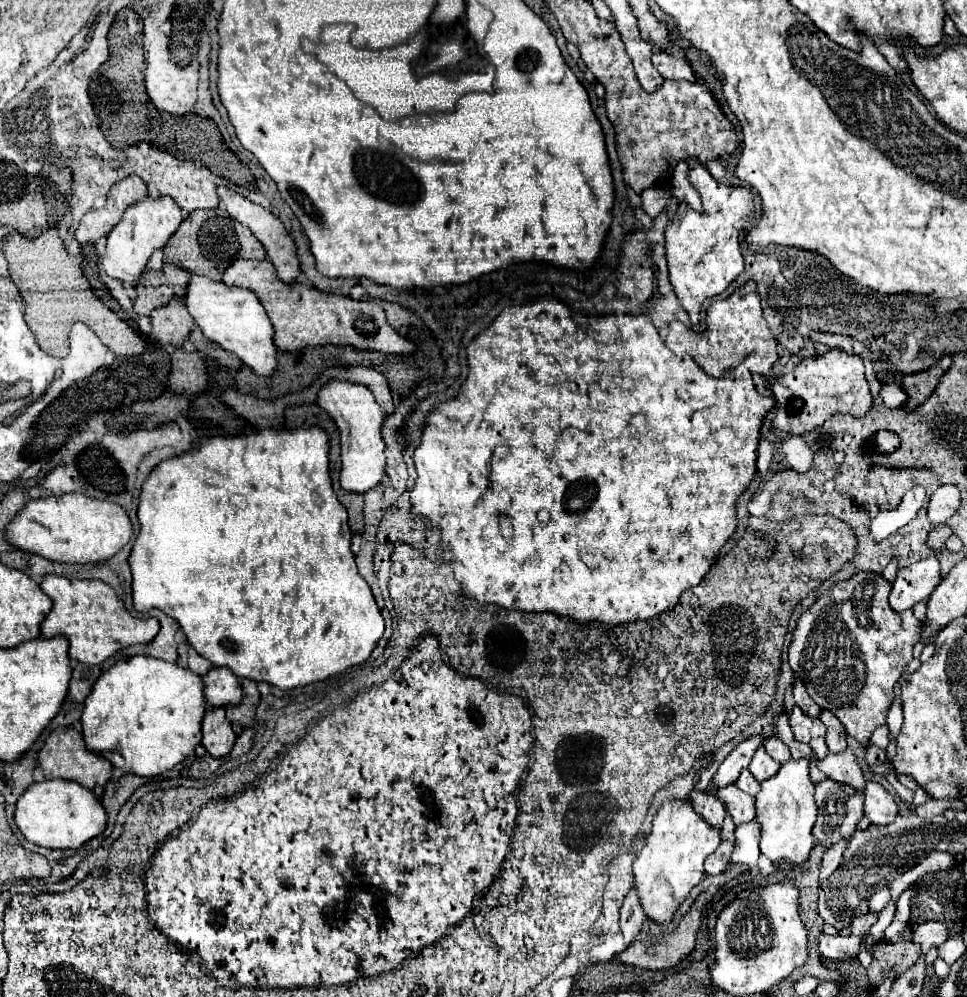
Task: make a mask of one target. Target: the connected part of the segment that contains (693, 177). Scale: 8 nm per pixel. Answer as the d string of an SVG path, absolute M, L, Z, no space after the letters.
M702 164L690 170L690 182L700 192L704 212L690 210L688 204L680 202L676 218L668 222L666 230L666 260L670 282L682 308L688 312L692 324L700 324L702 302L722 294L744 272L740 232L750 228L754 218L754 202L750 190L740 186L722 186Z

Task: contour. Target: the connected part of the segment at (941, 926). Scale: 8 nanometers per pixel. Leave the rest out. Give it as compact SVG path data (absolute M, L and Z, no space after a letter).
M940 920L918 924L912 932L912 942L920 944L923 956L932 946L940 946L946 940L948 940L948 930L946 924Z

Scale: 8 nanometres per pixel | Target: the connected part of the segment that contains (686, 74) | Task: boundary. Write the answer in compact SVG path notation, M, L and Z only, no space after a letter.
M656 52L652 56L652 62L656 66L656 70L666 78L666 80L688 80L694 82L694 72L690 68L690 64L686 62L686 58L680 56L668 56L664 52Z

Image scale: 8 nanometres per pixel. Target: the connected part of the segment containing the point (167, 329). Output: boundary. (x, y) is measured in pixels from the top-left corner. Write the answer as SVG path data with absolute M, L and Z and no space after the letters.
M176 298L170 304L152 312L150 318L152 318L150 336L158 342L172 344L176 348L182 348L184 340L190 336L190 332L194 328L194 320L188 314L188 310L180 298Z

